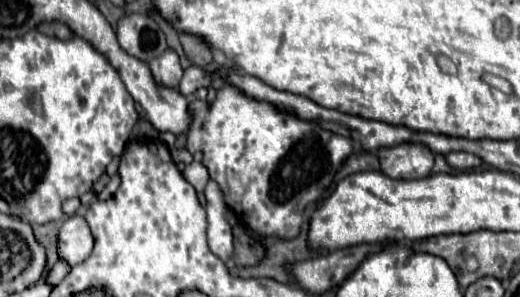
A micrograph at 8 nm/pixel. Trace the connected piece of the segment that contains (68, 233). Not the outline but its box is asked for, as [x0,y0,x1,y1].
[58,216,92,266]

